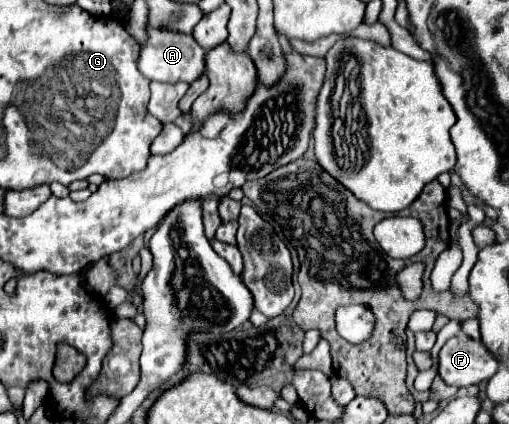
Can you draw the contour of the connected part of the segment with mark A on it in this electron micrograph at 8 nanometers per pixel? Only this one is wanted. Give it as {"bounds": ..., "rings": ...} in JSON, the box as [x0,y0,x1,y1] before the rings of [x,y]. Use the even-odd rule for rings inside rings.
{"bounds":[137,24,205,82],"rings":[[[147,24],[147,40],[141,44],[137,68],[143,76],[155,82],[193,82],[205,70],[205,50],[193,40],[193,34],[169,32],[169,28],[153,28]]]}

